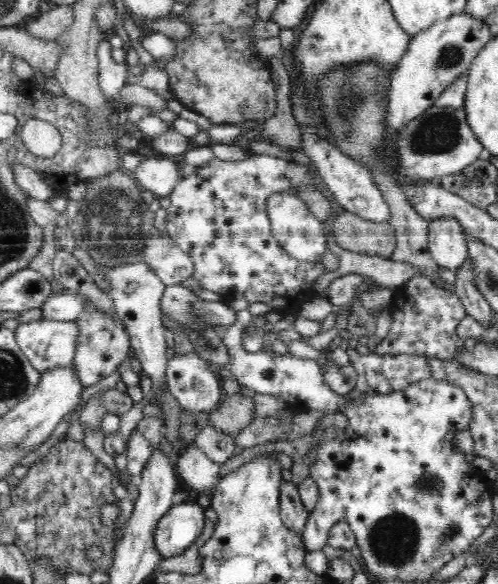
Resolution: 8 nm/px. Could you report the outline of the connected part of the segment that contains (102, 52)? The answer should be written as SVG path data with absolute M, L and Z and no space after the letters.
M107 39L103 40L97 49L100 90L106 98L110 99L119 97L120 91L127 84L126 79L129 75L127 61L116 62L111 57L111 49Z

